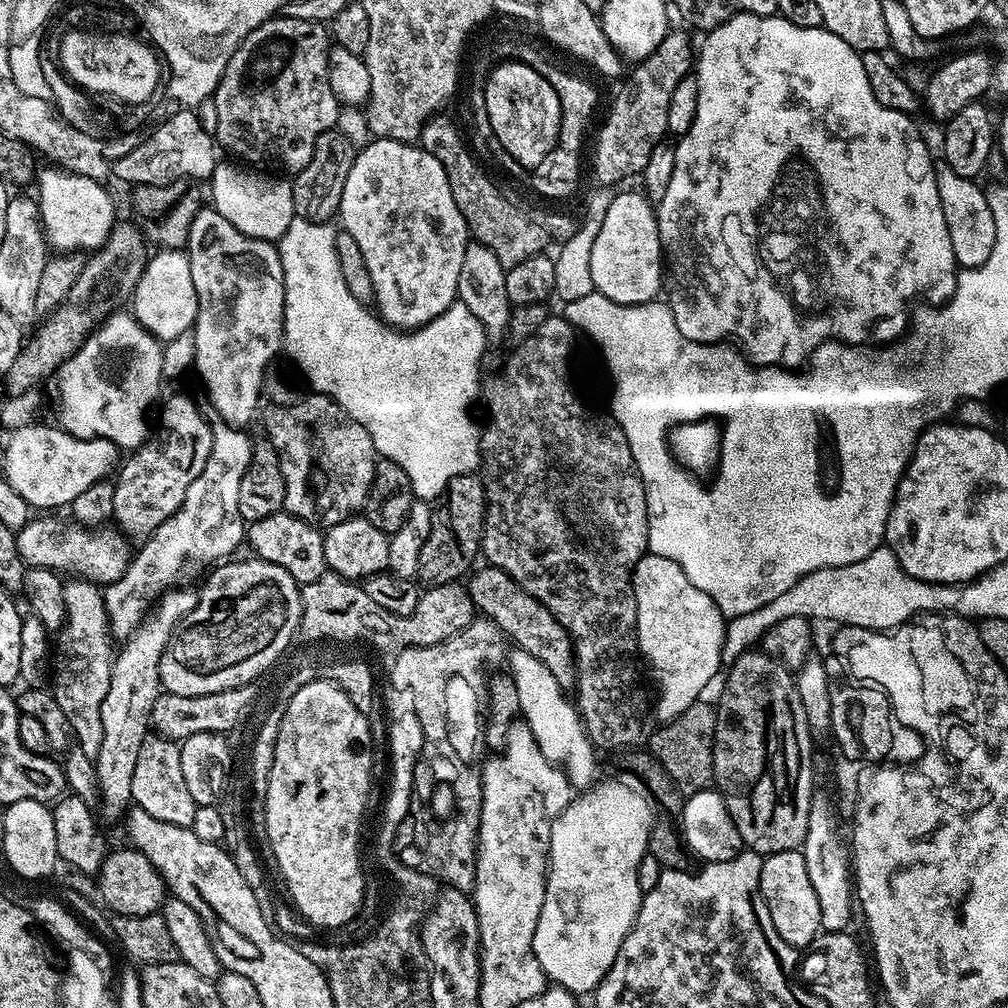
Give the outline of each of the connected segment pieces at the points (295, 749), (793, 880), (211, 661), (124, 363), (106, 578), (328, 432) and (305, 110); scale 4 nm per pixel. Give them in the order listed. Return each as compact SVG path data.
M316 680L302 686L286 706L285 716L281 720L281 726L275 729L274 766L270 766L270 778L268 788L262 793L264 800L264 832L268 835L267 847L271 848L276 867L280 869L280 880L288 887L292 895L291 903L297 912L304 917L313 929L337 928L343 929L359 914L363 906L364 874L361 868L362 855L360 856L360 823L364 820L364 807L368 804L368 791L372 788L372 728L368 725L369 717L346 698L346 694L336 684L328 680Z
M803 851L779 852L773 856L765 856L760 875L760 893L770 910L774 930L782 934L789 946L797 950L807 949L821 935L818 898L814 894L813 884L810 883L810 874L806 874Z
M229 559L213 567L216 569L209 574L200 592L200 601L177 619L170 642L160 659L160 686L163 691L197 696L230 690L231 686L248 680L248 677L255 676L256 672L264 668L280 652L288 634L298 624L301 585L297 584L294 577L282 570L282 566L274 566L265 560L236 559Z
M116 310L111 313L110 321L99 325L85 340L84 345L56 371L54 383L60 389L56 396L60 399L60 419L58 424L67 432L75 434L92 434L98 430L99 435L116 444L120 450L135 450L150 435L148 411L157 403L156 395L160 392L160 380L165 379L161 341L151 336L148 331L134 319L131 311Z
M39 516L29 520L26 527L19 529L16 535L20 557L23 558L27 567L48 568L60 574L70 572L68 574L73 577L101 586L117 581L128 569L132 557L132 549L130 550L128 544L130 545L129 539L119 529L112 526L98 528L92 532L82 526L62 526L52 518L39 518Z
M308 394L295 404L265 407L264 432L274 446L286 478L283 511L317 526L337 524L363 509L378 453L366 429L351 420L328 396Z
M277 14L262 22L234 50L214 97L218 106L218 128L214 139L221 149L233 152L241 161L252 166L266 166L269 169L281 168L284 174L302 171L310 154L314 154L314 142L323 132L337 127L342 105L334 90L330 90L328 77L328 49L330 32L323 23L302 18L290 18Z

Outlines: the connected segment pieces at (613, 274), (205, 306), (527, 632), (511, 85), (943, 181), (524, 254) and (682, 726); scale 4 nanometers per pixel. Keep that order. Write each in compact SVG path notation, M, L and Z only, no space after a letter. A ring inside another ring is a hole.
M617 191L590 249L595 291L619 304L651 304L661 295L666 261L660 246L656 210L643 191Z
M212 206L200 208L190 224L186 251L198 294L198 314L193 325L195 334L195 371L202 376L208 400L223 423L243 429L259 411L264 376L272 360L283 351L285 284L279 247L269 240L245 235Z
M483 567L476 573L473 571L466 580L468 593L477 613L493 620L510 637L516 648L538 658L554 674L555 681L560 683L563 689L575 689L576 650L566 629L538 602L538 598L531 596L517 580L510 578L510 574L500 568Z
M511 59L497 63L488 72L482 85L484 85L482 99L485 102L485 112L502 146L526 170L536 168L538 162L542 162L542 158L546 158L546 154L550 154L550 150L555 148L556 141L560 138L560 103L558 94L554 94L554 86L550 86L550 82L546 82L546 78L538 74L538 70L526 66L521 60Z
M943 162L936 164L935 182L956 263L963 269L977 268L986 262L987 258L990 258L990 253L994 250L994 242L997 241L997 230L994 216L990 211L987 193L983 187L978 186L977 181L962 178Z
M437 114L424 123L420 132L419 147L425 148L438 162L442 162L442 170L446 170L446 178L450 182L450 194L454 194L454 202L468 223L471 239L477 244L486 246L494 252L494 258L502 262L507 270L518 266L518 262L526 262L526 258L534 258L545 251L550 244L546 230L532 222L527 211L523 212L516 204L511 204L496 189L496 184L480 169L478 161L472 157L464 136L447 120L447 115Z
M704 698L696 700L689 708L682 710L678 718L661 723L650 737L652 756L662 762L666 774L670 774L676 787L684 794L702 792L711 789L714 784L712 743L716 733L716 710L706 701Z

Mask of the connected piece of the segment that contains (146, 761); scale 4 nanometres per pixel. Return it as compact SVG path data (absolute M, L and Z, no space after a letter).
M150 734L142 742L142 750L138 750L138 762L134 766L132 804L158 818L158 822L191 828L198 805L194 798L190 798L190 790L186 790L186 778L182 778L182 758L177 741Z

